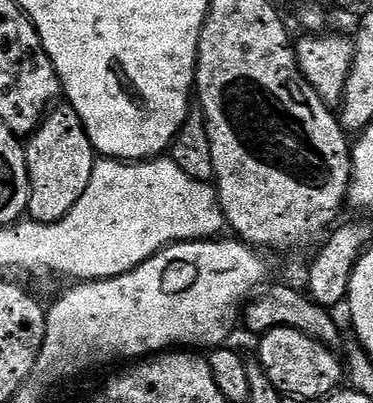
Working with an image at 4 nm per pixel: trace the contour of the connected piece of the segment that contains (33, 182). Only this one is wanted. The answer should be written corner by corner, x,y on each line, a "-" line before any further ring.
53,107
45,115
39,128
27,137
24,149
28,167
27,215
38,224
53,224
74,210
78,198
86,194
86,186
90,186
90,174
94,174
98,159
76,111
63,107

